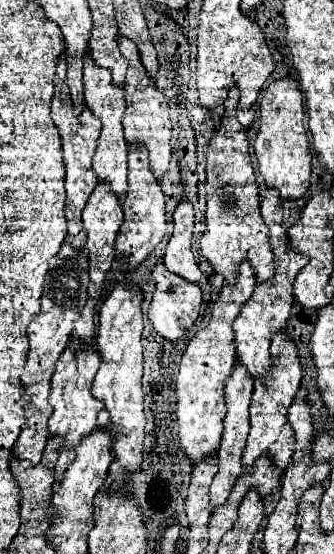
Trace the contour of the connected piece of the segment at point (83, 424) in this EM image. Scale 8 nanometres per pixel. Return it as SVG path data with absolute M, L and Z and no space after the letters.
M94 344L84 346L84 350L78 352L78 354L74 354L74 346L66 346L66 350L62 352L62 356L60 356L60 360L56 364L56 372L54 372L52 384L50 384L52 386L52 390L50 390L50 404L54 406L54 412L52 412L50 420L48 420L50 434L64 438L64 446L58 450L60 458L58 458L56 468L54 468L56 482L62 478L64 470L76 458L74 448L80 444L80 440L84 436L88 436L96 428L98 412L104 408L102 402L94 400L92 392L90 392L92 380L94 380L94 376L98 372L98 366L100 366L100 354L98 354Z

